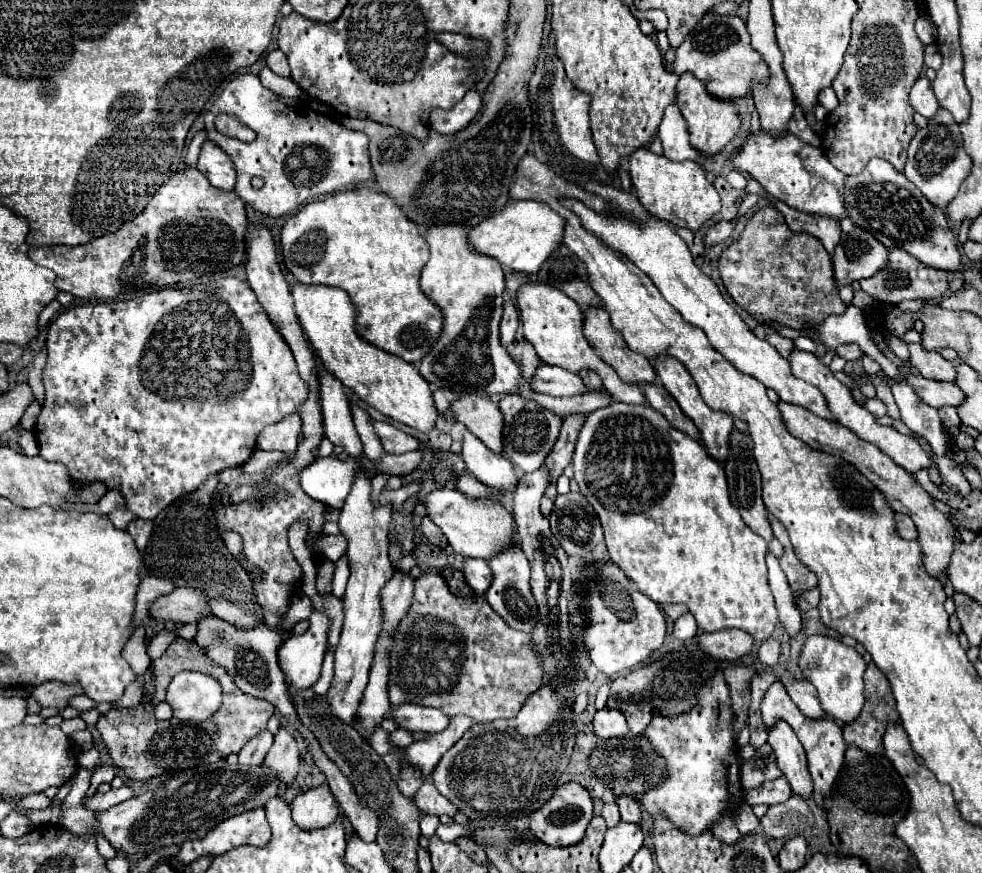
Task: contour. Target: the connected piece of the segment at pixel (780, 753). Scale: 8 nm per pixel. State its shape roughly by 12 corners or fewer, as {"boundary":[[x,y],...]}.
{"boundary":[[777,722],[769,744],[793,794],[807,800],[813,782],[791,726]]}

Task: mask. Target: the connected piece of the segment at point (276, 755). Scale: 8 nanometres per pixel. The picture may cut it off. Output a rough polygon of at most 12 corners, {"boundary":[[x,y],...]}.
{"boundary":[[279,728],[263,762],[287,790],[299,772],[295,738]]}

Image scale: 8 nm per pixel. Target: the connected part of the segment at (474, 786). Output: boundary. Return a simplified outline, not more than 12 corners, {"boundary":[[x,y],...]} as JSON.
{"boundary":[[571,694],[473,724],[431,774],[471,820],[529,816],[575,746]]}

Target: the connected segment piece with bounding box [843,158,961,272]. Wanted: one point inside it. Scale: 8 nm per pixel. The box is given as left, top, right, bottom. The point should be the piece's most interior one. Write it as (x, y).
(881, 200)

